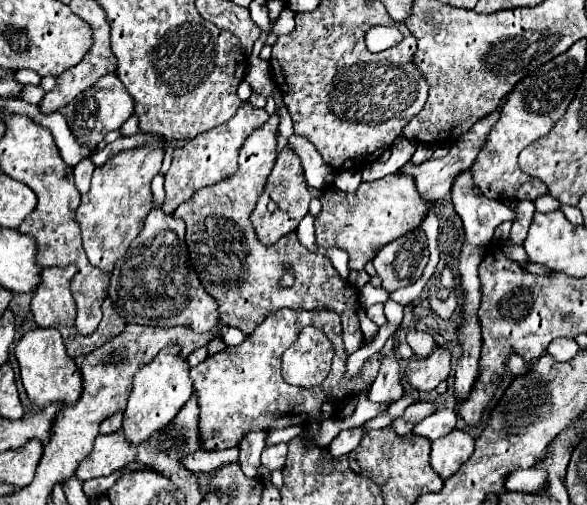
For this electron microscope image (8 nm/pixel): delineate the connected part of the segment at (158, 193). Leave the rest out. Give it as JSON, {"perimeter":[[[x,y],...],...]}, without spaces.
{"perimeter":[[[156,175],[152,181],[152,207],[162,205],[164,201],[164,177]]]}

